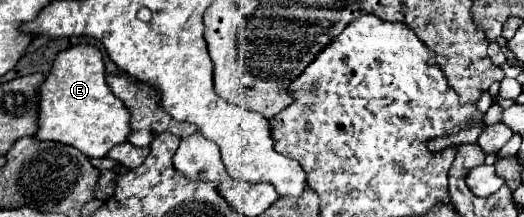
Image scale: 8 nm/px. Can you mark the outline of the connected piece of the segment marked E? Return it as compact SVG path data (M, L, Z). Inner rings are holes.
M76 44L76 46L70 46L62 52L58 52L44 84L38 88L40 90L40 116L38 116L38 132L34 134L34 138L38 138L40 142L52 140L52 142L62 142L62 144L74 146L88 158L104 158L110 148L114 148L116 144L122 144L130 132L128 110L110 92L108 84L104 82L104 76L106 76L106 72L104 72L102 54L96 46Z

